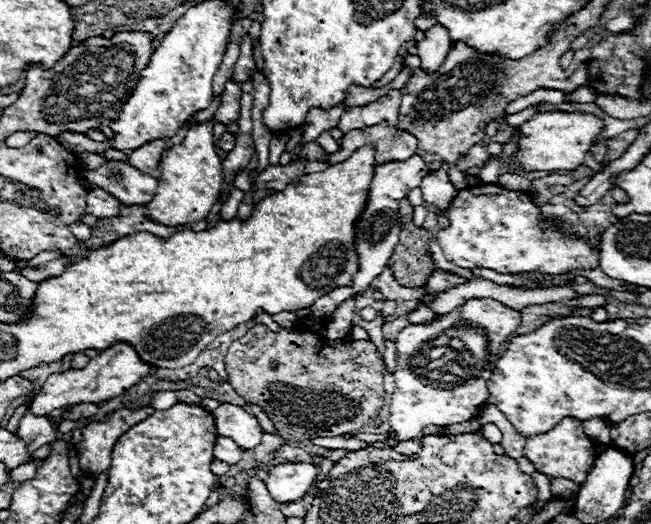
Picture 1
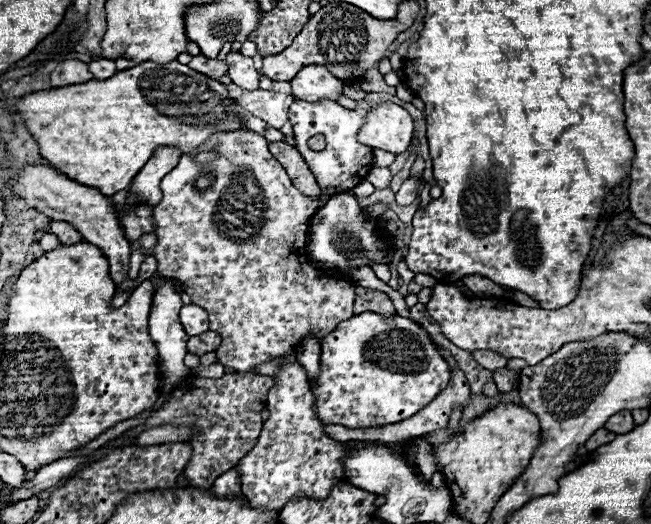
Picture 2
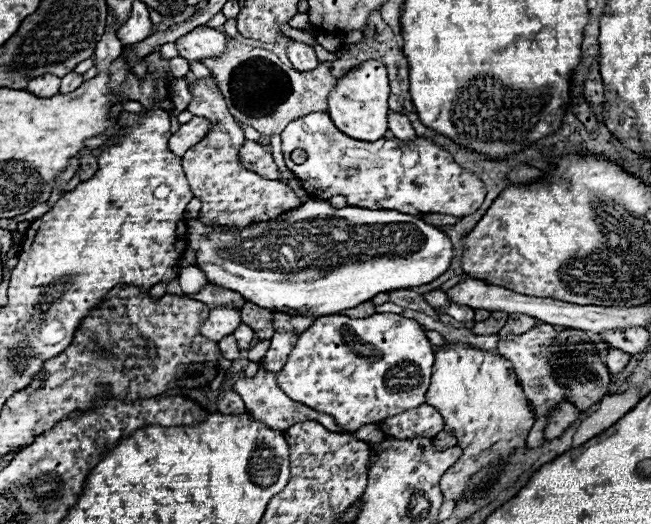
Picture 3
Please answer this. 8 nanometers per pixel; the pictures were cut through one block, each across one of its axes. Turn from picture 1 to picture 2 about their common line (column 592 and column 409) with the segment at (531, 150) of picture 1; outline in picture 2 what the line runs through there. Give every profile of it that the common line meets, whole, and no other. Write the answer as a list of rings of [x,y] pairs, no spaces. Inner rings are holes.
[[[378,102],[366,114],[366,120],[356,138],[364,146],[402,154],[410,146],[412,130],[412,118],[402,106],[394,102]]]

